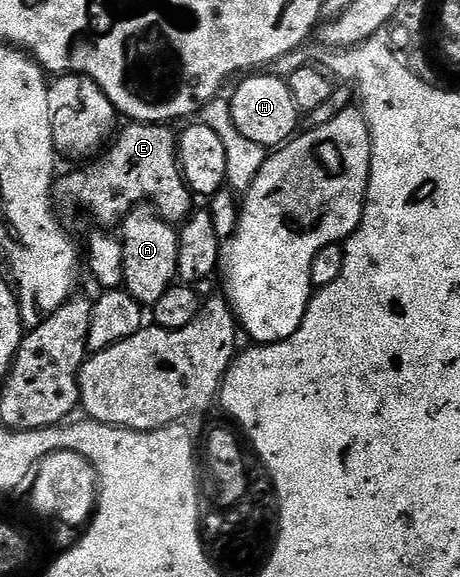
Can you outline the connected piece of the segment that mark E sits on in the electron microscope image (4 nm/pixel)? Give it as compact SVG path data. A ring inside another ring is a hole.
M129 122L124 126L126 128L122 127L116 133L112 143L96 159L85 164L86 168L69 172L54 183L54 197L58 201L78 204L83 211L90 212L101 226L120 225L131 209L146 202L156 208L168 224L180 225L194 211L195 197L177 161L178 133L164 124Z

